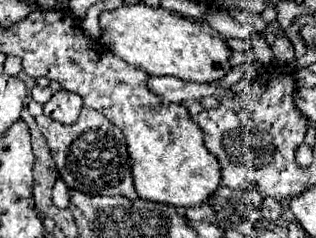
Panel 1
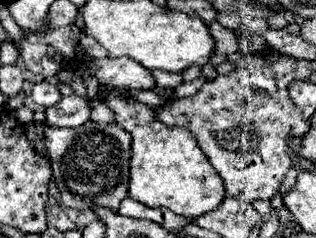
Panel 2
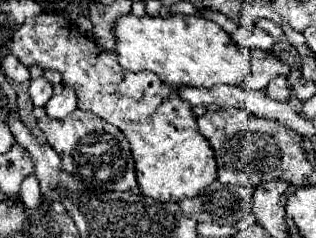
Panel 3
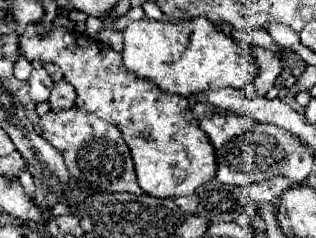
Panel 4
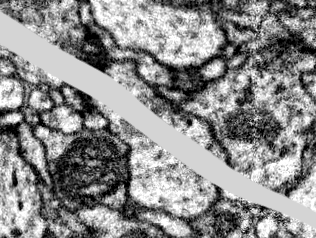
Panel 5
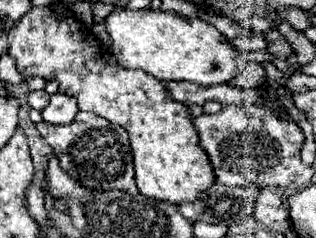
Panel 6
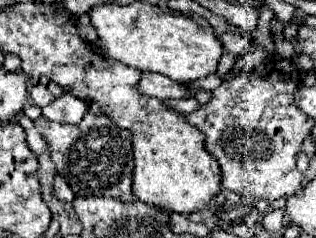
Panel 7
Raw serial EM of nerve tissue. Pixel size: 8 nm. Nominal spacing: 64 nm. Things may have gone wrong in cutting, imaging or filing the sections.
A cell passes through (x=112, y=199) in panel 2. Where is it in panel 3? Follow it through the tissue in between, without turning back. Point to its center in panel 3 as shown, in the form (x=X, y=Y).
(x=95, y=153)

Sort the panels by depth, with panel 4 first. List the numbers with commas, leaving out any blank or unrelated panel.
4, 3, 6, 1, 7, 5, 2

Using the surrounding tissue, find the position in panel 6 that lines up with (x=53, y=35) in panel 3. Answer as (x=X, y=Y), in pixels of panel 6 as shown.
(x=54, y=33)

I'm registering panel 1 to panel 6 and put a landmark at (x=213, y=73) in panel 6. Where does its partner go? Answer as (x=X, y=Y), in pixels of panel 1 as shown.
(x=212, y=74)

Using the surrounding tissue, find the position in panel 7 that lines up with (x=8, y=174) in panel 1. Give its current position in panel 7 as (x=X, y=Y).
(x=8, y=175)

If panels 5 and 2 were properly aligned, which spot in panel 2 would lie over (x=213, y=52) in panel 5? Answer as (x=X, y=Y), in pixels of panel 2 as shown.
(x=209, y=59)

